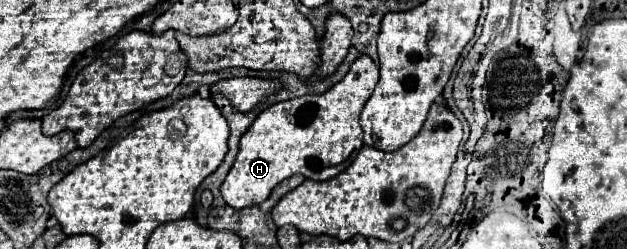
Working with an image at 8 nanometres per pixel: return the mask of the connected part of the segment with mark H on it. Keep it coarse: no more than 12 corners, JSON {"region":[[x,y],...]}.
{"region":[[371,57],[323,95],[263,109],[221,195],[263,203],[301,173],[327,181],[363,147]]}

